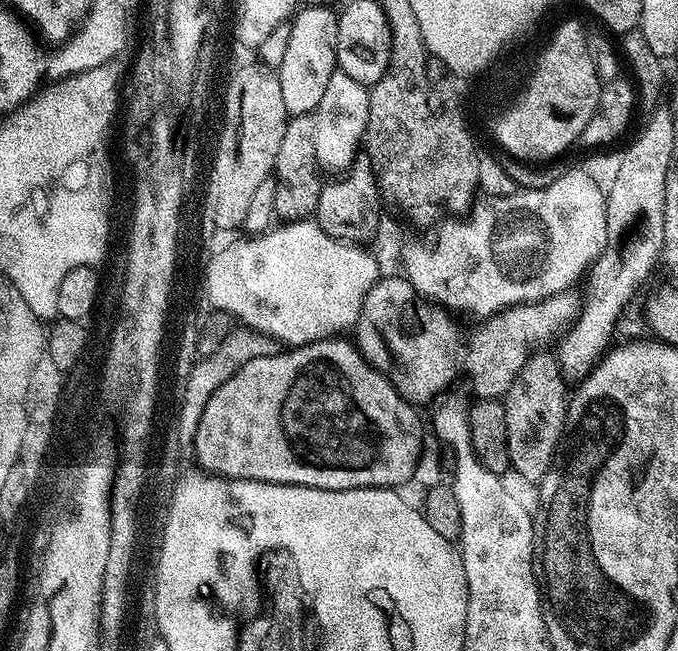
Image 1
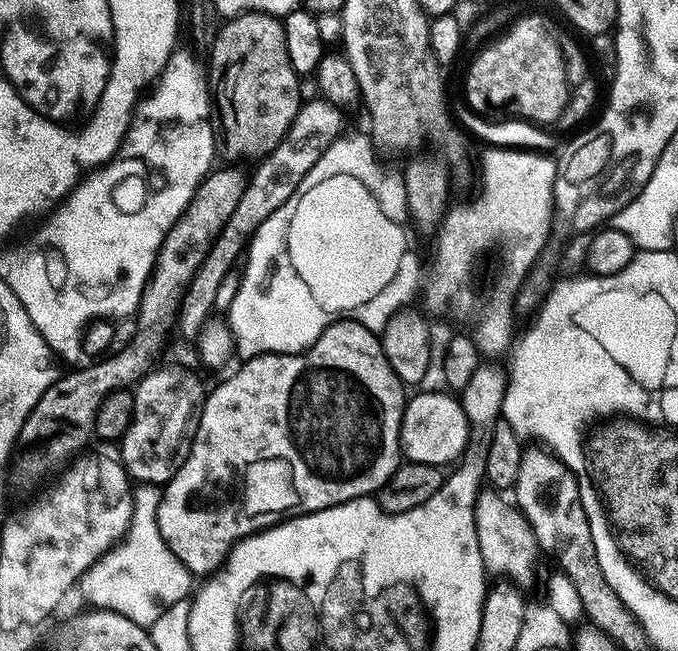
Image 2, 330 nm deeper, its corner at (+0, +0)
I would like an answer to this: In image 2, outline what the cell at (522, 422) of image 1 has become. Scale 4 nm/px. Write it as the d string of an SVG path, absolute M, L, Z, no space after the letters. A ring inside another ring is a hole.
M532 447L525 451L518 466L515 507L528 519L537 545L543 551L545 548L560 562L559 569L569 576L578 592L584 592L584 596L588 596L588 592L604 592L606 578L596 557L594 540L590 538L590 522L580 501L576 479L556 456L541 447Z

